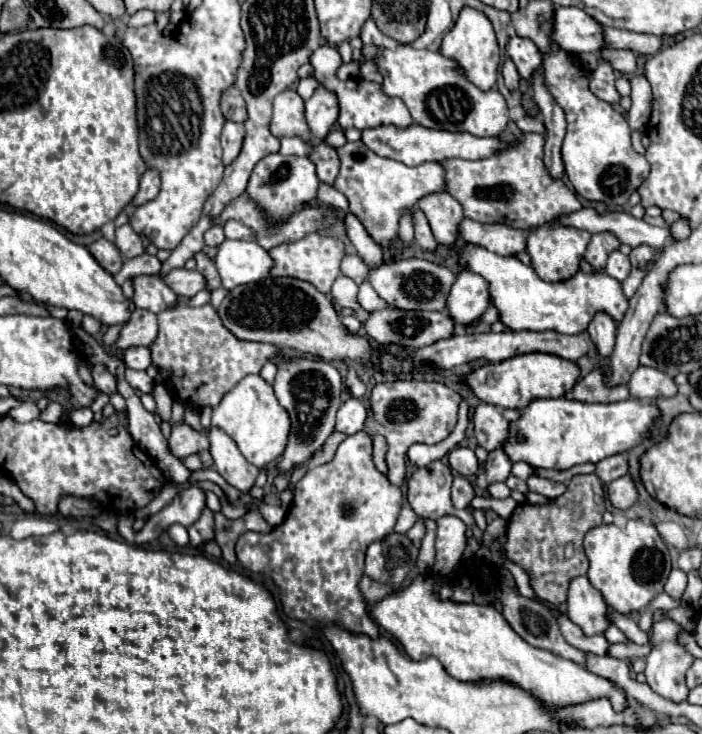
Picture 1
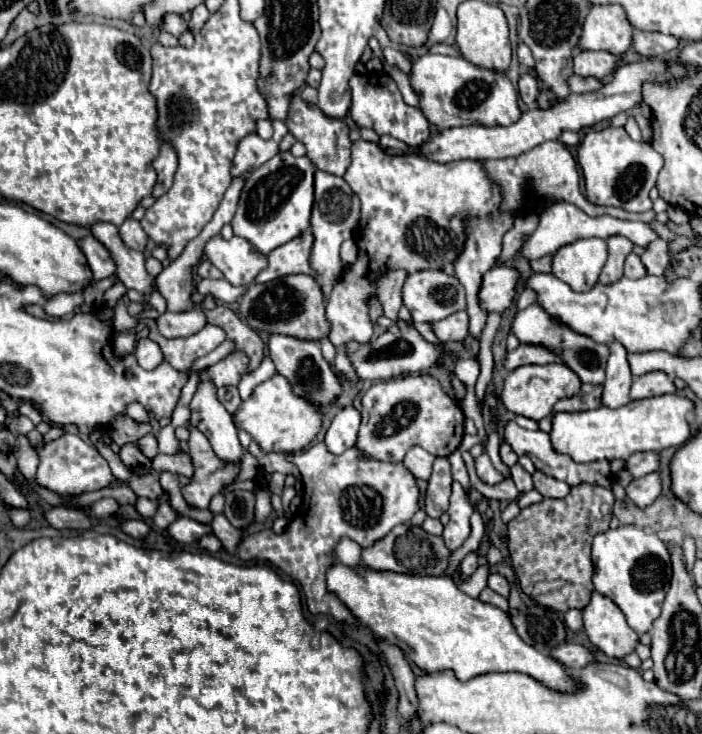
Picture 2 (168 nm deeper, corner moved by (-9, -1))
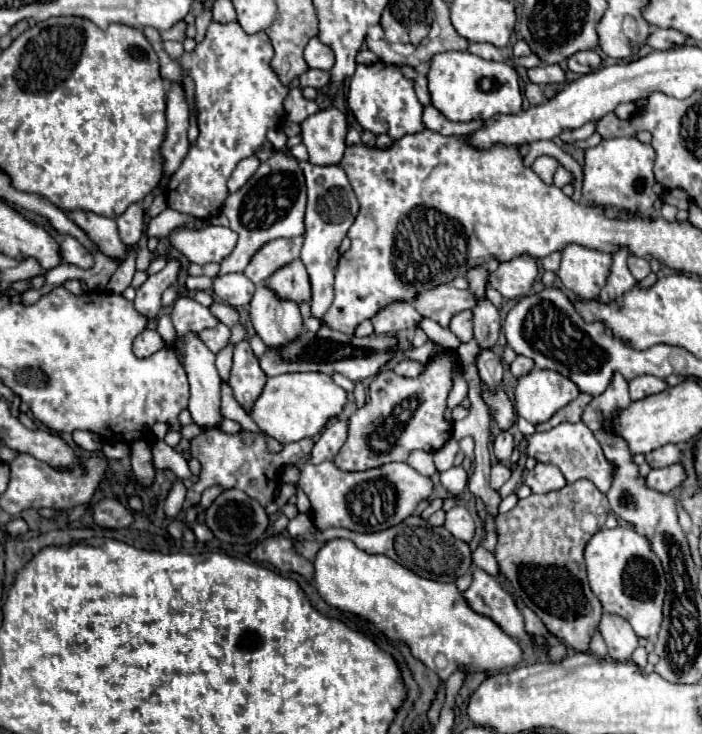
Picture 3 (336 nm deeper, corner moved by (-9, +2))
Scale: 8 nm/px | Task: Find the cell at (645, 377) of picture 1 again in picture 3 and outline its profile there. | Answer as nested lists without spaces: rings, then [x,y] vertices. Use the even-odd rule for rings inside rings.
[[[641,375],[641,377],[635,377],[633,381],[629,381],[631,401],[639,401],[647,395],[655,395],[665,389],[667,389],[667,383],[659,377],[653,377],[653,375]]]

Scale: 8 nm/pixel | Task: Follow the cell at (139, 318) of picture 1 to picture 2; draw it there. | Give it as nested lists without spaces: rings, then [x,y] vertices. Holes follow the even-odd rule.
[[[189,310],[189,312],[165,312],[157,320],[157,330],[165,338],[183,338],[199,332],[205,326],[203,312]]]

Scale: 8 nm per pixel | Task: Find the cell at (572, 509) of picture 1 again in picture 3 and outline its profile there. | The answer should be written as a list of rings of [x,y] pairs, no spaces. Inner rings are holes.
[[[585,479],[569,483],[557,491],[549,491],[543,495],[529,495],[527,499],[519,499],[517,505],[509,513],[497,515],[495,559],[499,563],[501,575],[505,577],[513,593],[517,593],[519,599],[543,621],[549,633],[563,639],[575,651],[589,649],[591,637],[597,633],[597,625],[603,615],[601,603],[593,597],[589,589],[583,549],[587,541],[603,527],[607,515],[609,515],[607,497],[591,481],[585,481]]]

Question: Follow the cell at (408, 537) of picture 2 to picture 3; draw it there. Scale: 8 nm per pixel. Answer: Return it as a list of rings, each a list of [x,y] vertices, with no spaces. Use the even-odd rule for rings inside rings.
[[[299,513],[295,519],[289,521],[287,531],[297,541],[329,541],[333,537],[347,537],[361,551],[365,551],[369,555],[375,555],[375,553],[387,555],[393,561],[397,561],[399,565],[417,573],[419,577],[429,577],[429,579],[435,579],[435,581],[455,581],[457,577],[461,577],[461,575],[465,575],[467,571],[473,569],[469,545],[465,541],[457,541],[445,527],[431,527],[419,515],[411,515],[403,523],[389,527],[385,531],[353,533],[349,529],[325,529],[325,531],[321,531],[313,525],[313,521],[307,513]]]

